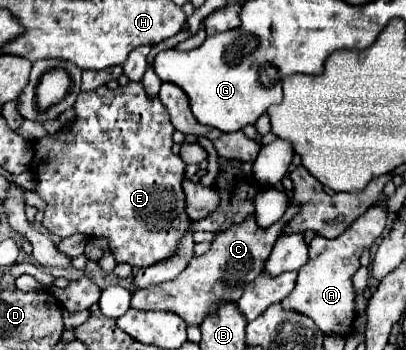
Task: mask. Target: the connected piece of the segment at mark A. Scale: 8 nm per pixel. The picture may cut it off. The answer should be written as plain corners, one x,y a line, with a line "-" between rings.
370,207
356,223
334,239
316,235
310,241
310,257
304,267
298,269
298,279
292,295
282,301
284,309
294,309
316,321
324,333
350,333
354,321
354,289
352,275
360,269
360,255
382,235
386,227
386,211
382,207

